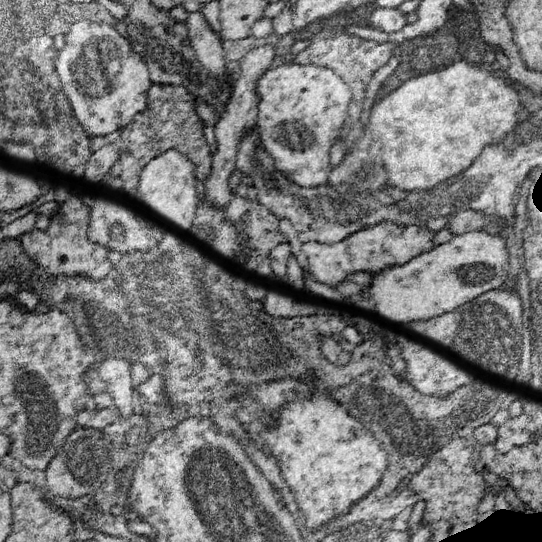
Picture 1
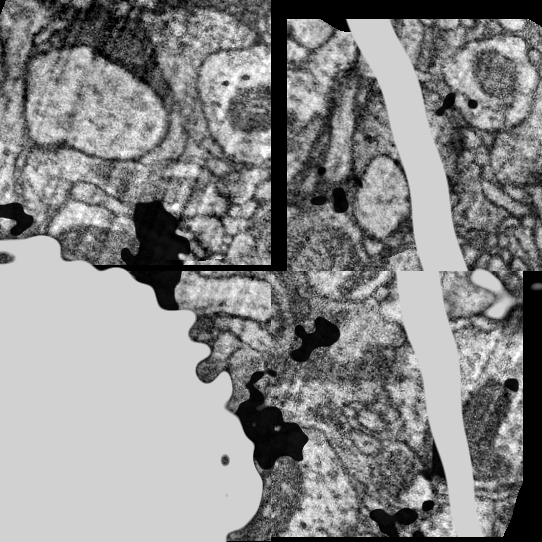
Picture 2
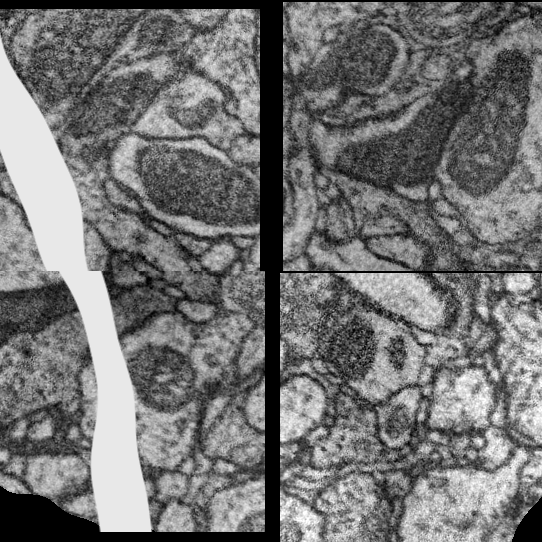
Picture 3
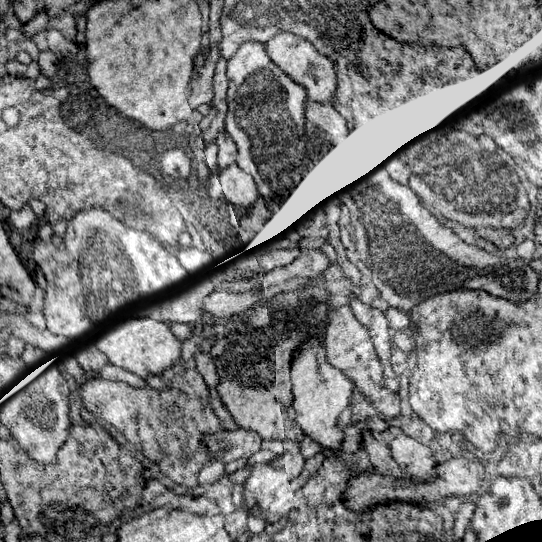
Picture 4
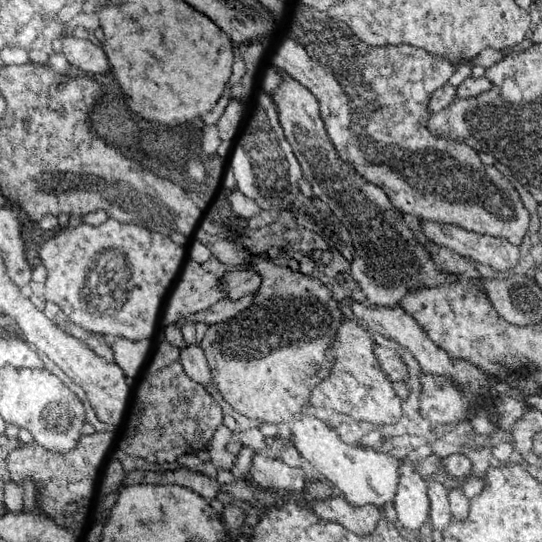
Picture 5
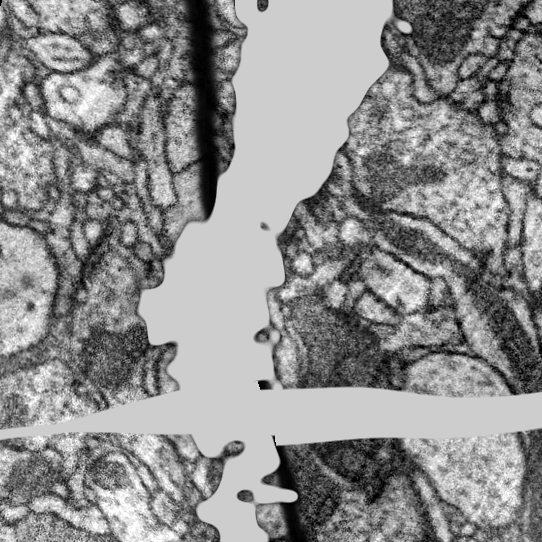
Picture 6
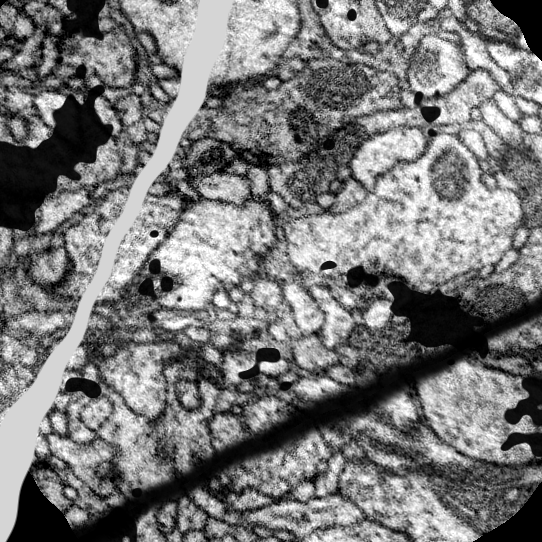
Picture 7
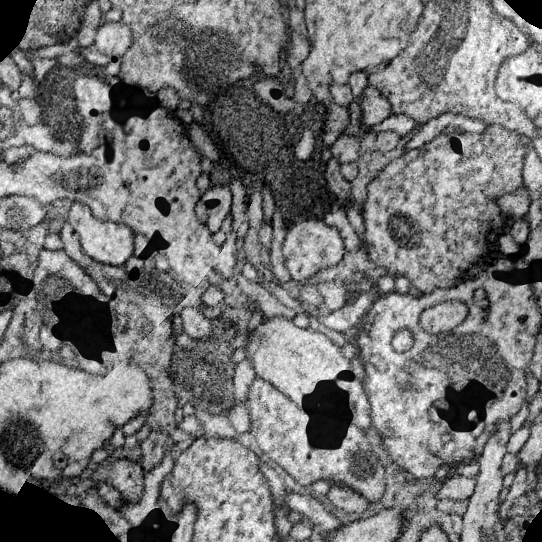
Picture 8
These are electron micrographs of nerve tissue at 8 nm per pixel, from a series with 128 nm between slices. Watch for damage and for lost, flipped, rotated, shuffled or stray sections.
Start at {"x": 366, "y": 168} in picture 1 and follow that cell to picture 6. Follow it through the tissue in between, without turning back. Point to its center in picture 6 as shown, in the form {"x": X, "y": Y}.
{"x": 467, "y": 444}

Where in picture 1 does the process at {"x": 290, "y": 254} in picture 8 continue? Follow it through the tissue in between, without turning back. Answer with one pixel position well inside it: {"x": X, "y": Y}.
{"x": 369, "y": 250}

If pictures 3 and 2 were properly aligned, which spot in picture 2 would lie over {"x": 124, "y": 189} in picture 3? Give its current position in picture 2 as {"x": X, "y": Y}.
{"x": 98, "y": 206}

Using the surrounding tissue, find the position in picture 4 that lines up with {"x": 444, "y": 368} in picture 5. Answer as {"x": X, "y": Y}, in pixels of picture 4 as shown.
{"x": 446, "y": 357}

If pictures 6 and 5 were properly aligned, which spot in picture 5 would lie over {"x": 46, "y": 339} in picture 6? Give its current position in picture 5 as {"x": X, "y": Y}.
{"x": 129, "y": 481}

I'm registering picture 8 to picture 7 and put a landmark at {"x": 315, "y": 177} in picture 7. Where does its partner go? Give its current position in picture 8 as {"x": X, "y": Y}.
{"x": 148, "y": 294}

